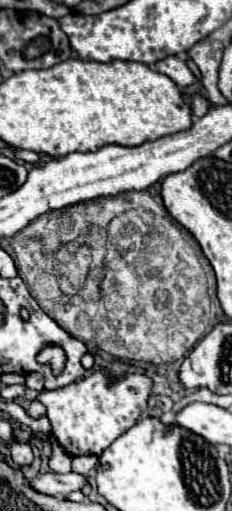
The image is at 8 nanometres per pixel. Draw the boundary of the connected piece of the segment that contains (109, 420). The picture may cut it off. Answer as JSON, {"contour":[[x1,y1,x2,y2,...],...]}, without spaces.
{"contour":[[94,371,76,383,38,395,38,401,42,401,48,411,52,431,68,455,100,455,126,433,146,409,152,387,152,381,146,375,128,375,112,385,110,383,112,379,106,371]]}

